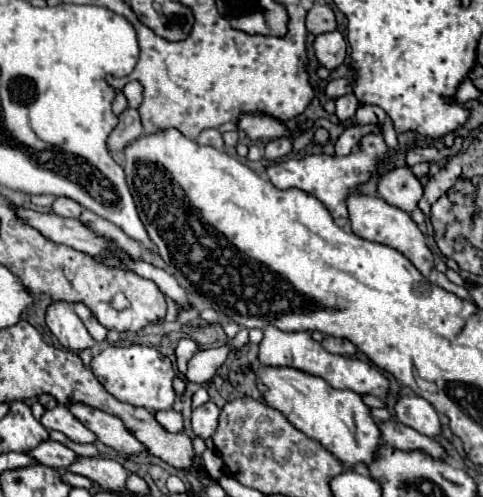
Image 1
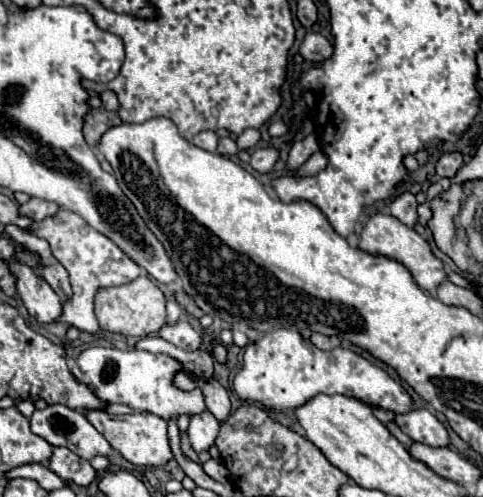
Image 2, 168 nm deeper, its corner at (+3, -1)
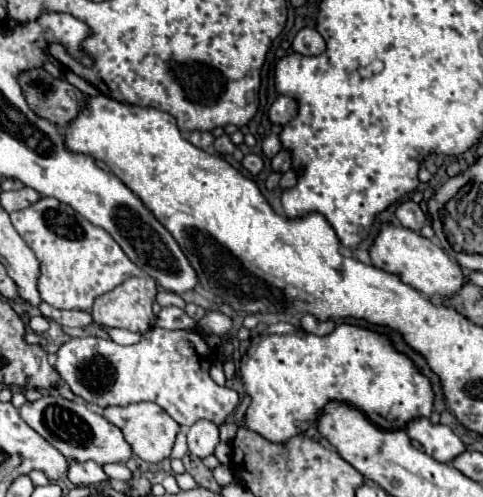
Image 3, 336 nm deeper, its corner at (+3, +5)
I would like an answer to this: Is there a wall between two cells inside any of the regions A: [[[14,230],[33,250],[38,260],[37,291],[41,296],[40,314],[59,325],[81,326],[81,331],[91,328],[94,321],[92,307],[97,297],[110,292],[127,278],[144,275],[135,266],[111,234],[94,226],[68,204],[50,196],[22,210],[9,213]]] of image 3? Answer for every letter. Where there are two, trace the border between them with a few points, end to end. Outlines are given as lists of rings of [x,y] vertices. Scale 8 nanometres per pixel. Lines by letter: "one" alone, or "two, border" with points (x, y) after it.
A: two, border (42, 302), (45, 301), (59, 309), (82, 309), (91, 313)

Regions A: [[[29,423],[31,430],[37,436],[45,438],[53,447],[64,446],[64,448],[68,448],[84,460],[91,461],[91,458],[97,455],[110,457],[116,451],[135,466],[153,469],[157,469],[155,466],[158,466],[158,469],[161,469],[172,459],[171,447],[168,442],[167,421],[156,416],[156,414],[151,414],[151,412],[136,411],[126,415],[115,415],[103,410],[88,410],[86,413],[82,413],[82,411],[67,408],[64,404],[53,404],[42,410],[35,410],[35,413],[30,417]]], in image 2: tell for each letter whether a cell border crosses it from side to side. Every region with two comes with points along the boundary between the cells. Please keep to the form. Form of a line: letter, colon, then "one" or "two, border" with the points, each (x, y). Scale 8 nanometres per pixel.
A: two, border (84, 413), (84, 417), (102, 435), (113, 451)

